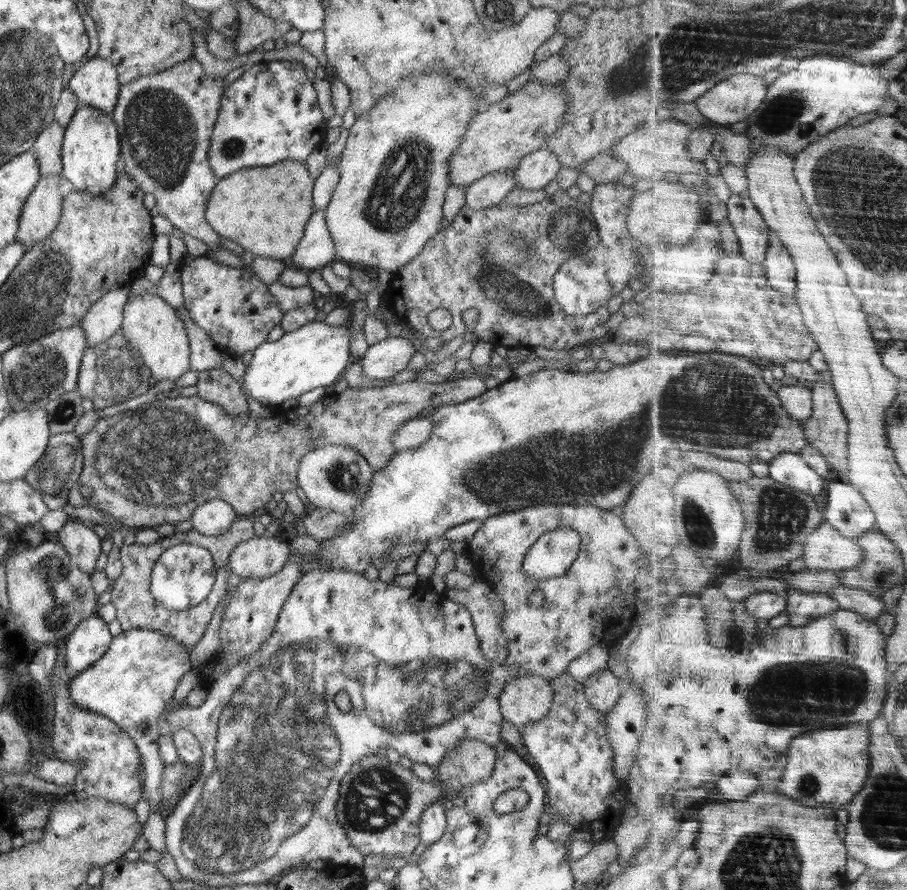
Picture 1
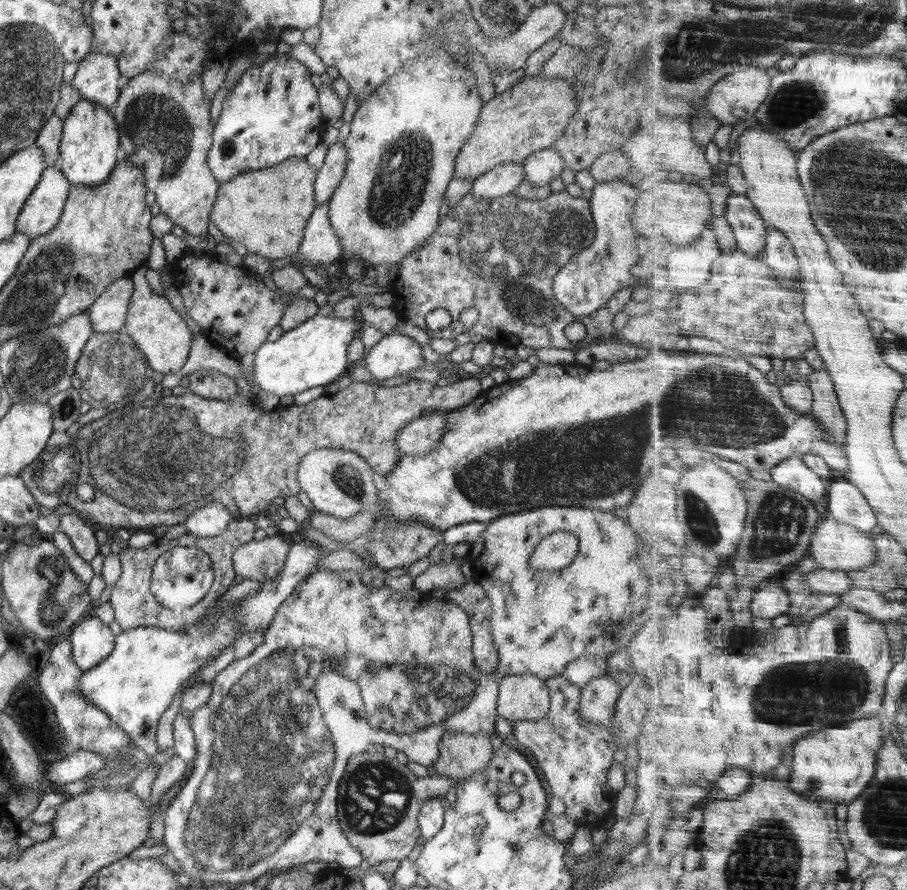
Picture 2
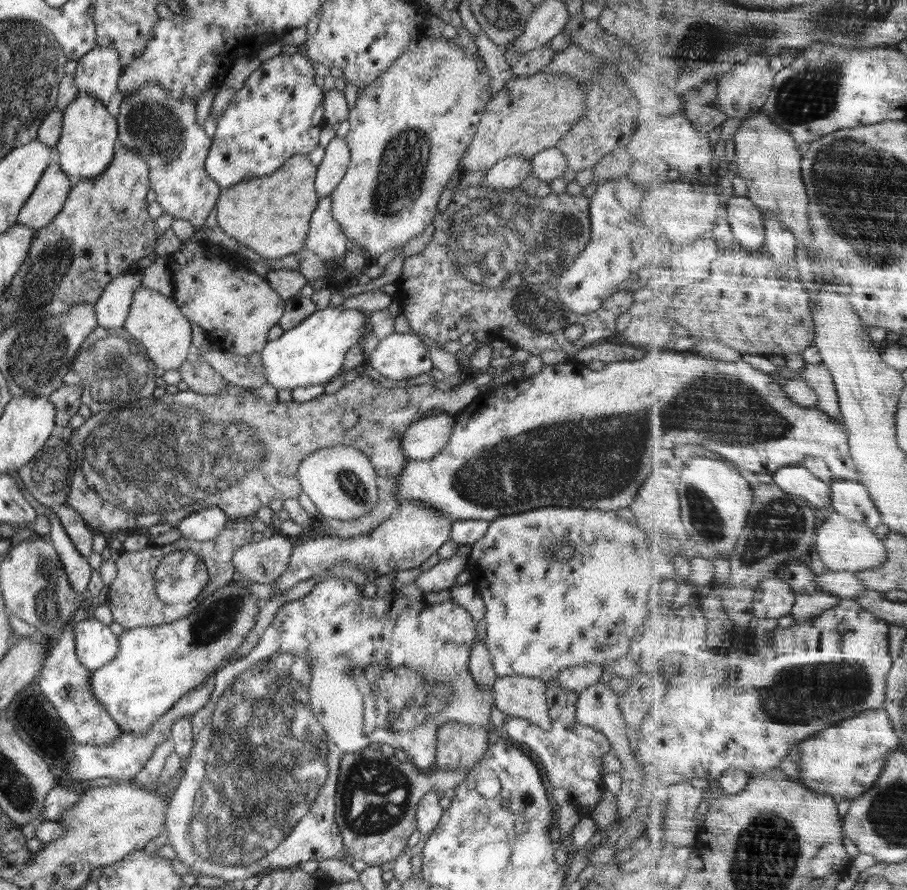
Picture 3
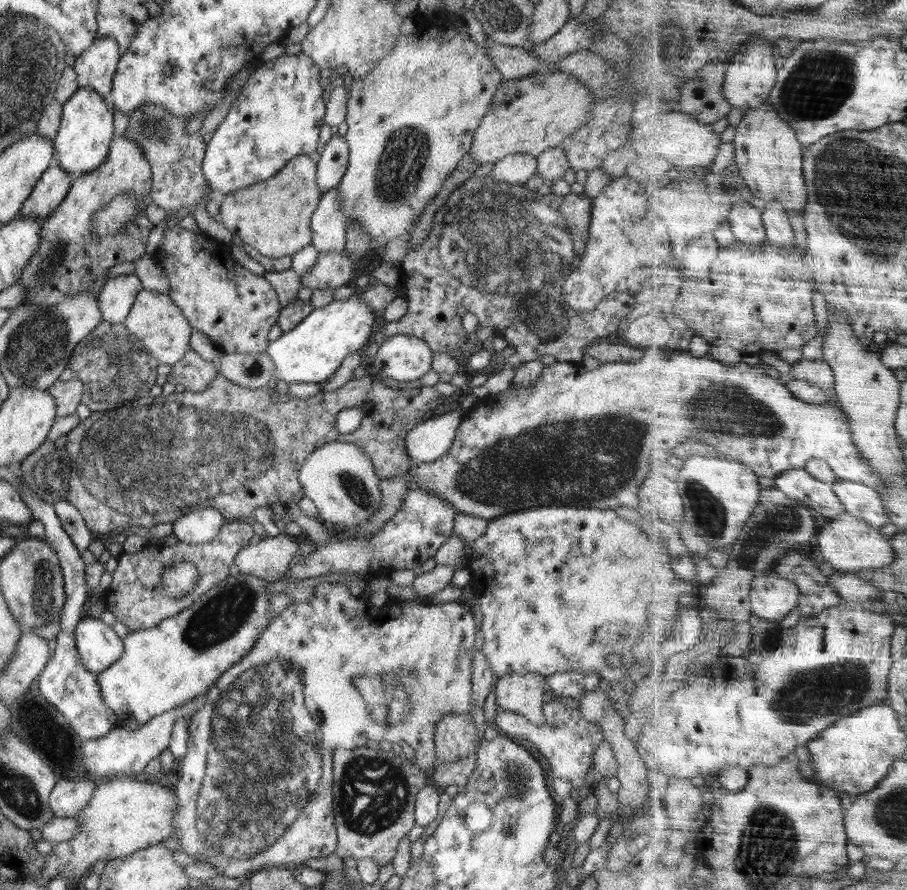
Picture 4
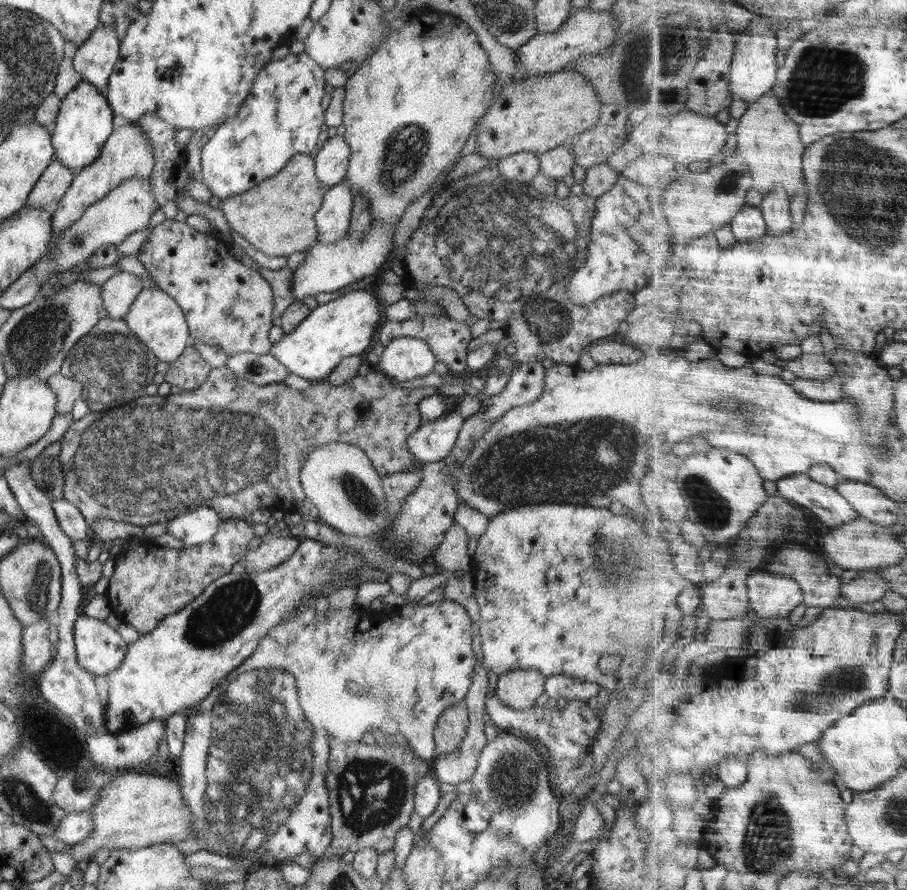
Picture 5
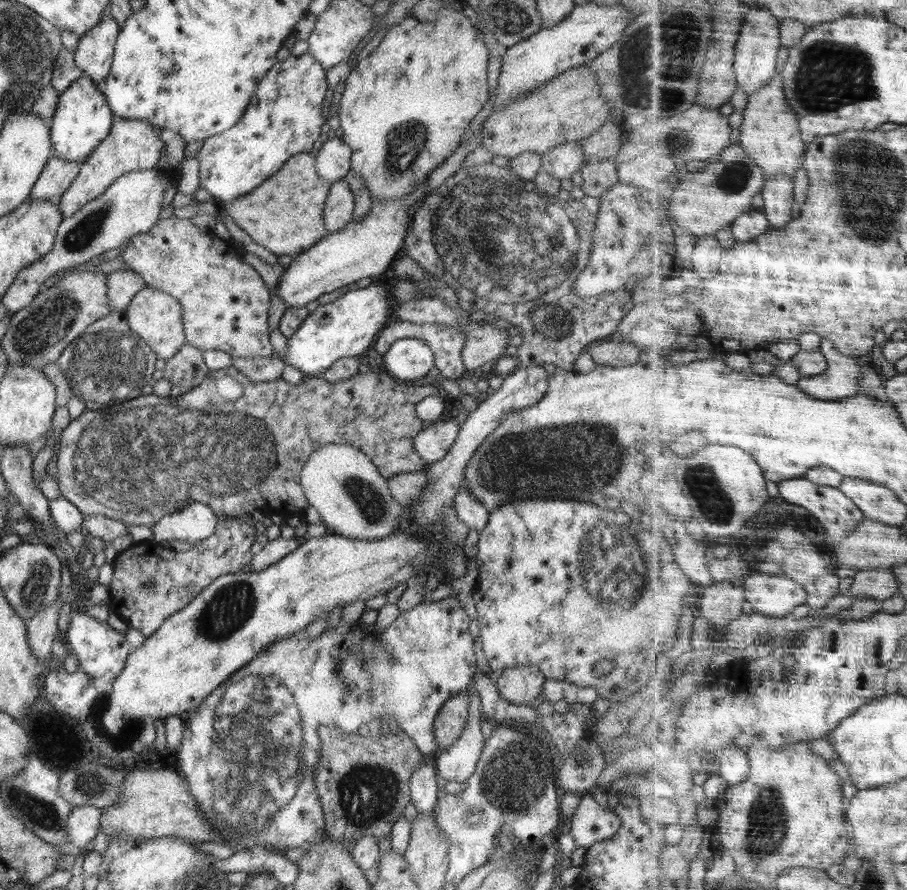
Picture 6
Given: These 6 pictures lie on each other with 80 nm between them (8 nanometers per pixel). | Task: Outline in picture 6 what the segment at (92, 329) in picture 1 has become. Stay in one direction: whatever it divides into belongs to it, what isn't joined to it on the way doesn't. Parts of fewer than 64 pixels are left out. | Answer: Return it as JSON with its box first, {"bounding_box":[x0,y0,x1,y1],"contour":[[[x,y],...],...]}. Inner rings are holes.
{"bounding_box":[106,269,146,314],"contour":[[[122,269],[108,273],[106,298],[111,312],[124,314],[132,298],[146,286],[143,278],[132,270]]]}

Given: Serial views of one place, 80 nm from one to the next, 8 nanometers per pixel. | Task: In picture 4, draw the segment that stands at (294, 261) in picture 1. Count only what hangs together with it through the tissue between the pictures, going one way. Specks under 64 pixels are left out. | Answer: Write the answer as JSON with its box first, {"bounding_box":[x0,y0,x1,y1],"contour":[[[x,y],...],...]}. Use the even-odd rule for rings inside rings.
{"bounding_box":[312,187,347,253],"contour":[[[336,187],[327,190],[312,213],[312,246],[319,253],[341,253],[345,250],[347,226],[347,220],[341,211],[339,190]]]}

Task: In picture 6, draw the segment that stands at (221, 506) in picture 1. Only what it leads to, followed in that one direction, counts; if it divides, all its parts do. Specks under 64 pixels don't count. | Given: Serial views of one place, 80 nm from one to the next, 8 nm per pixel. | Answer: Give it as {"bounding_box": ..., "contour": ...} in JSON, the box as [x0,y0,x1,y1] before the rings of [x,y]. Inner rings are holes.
{"bounding_box":[151,502,220,544],"contour":[[[193,502],[177,513],[164,515],[153,524],[151,540],[158,544],[164,544],[167,540],[184,540],[196,544],[206,540],[215,531],[220,519],[208,505]]]}

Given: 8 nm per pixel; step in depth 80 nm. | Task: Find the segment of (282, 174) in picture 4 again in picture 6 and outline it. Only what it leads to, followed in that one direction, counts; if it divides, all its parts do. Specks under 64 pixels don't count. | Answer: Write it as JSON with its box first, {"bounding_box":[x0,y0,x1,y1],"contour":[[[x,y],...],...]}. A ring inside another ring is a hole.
{"bounding_box":[222,153,331,258],"contour":[[[310,153],[291,156],[275,175],[252,192],[223,204],[222,211],[227,211],[244,232],[272,254],[294,258],[328,234],[323,211],[331,182],[317,173],[315,164]]]}

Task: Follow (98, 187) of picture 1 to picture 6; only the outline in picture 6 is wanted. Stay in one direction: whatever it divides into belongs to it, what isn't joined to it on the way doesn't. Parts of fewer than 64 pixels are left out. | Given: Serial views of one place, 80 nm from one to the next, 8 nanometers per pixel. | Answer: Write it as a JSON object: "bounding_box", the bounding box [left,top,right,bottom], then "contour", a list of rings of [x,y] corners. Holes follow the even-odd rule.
{"bounding_box":[50,76,113,164],"contour":[[[87,76],[72,82],[59,94],[56,110],[50,126],[54,155],[61,159],[82,164],[84,159],[102,142],[110,132],[113,112],[106,102],[104,93]]]}

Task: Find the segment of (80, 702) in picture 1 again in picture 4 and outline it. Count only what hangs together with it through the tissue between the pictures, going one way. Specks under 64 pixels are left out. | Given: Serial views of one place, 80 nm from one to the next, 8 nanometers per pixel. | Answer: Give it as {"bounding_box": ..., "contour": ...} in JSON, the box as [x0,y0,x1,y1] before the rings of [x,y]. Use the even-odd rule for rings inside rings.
{"bounding_box":[97,573,274,729],"contour":[[[241,573],[229,576],[178,614],[152,628],[128,633],[123,640],[122,656],[97,677],[102,700],[116,717],[116,727],[136,729],[159,714],[184,706],[185,702],[205,694],[225,670],[240,662],[270,624],[269,606],[274,594],[268,592],[268,584],[268,581]]]}

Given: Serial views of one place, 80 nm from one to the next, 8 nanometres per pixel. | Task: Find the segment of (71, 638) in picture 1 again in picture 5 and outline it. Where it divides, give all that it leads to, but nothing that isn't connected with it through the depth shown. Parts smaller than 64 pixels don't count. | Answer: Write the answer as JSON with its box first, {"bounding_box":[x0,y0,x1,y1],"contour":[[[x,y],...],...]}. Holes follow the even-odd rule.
{"bounding_box":[73,615,128,676],"contour":[[[80,615],[73,629],[77,661],[84,670],[108,676],[120,666],[128,645],[117,629],[88,615]]]}

